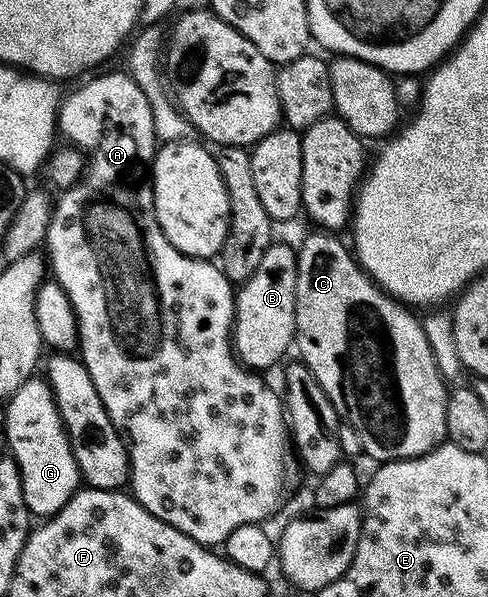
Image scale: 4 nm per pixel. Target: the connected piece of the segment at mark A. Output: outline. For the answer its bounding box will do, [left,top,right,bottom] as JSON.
[44,71,295,546]

